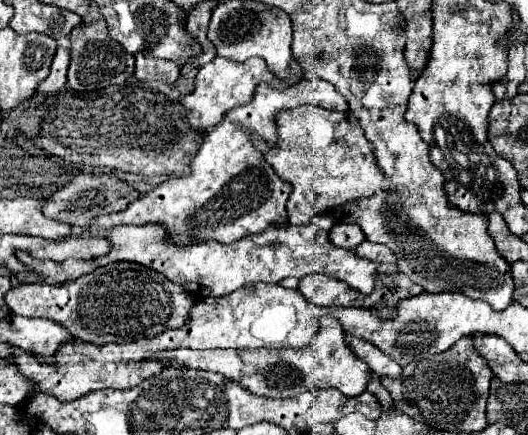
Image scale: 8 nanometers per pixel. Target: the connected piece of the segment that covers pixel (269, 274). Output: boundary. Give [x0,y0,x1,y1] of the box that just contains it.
[18,223,376,297]

